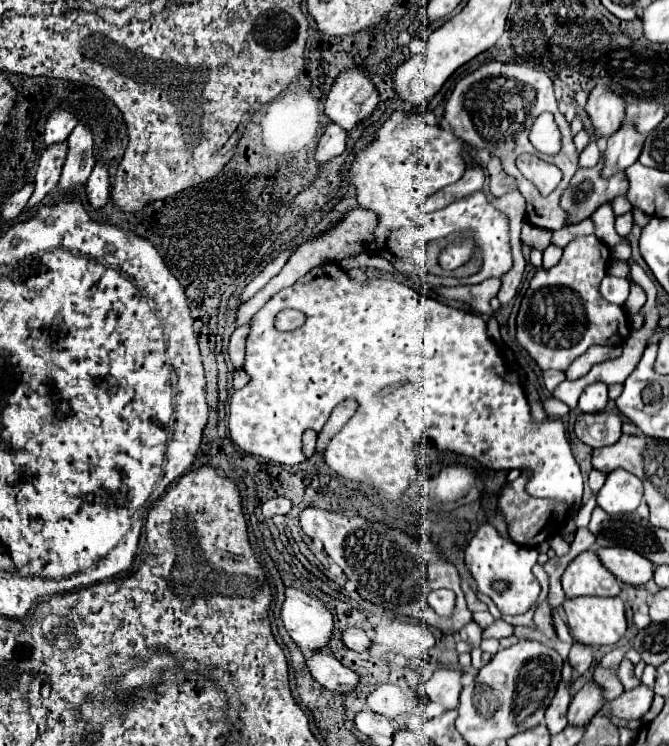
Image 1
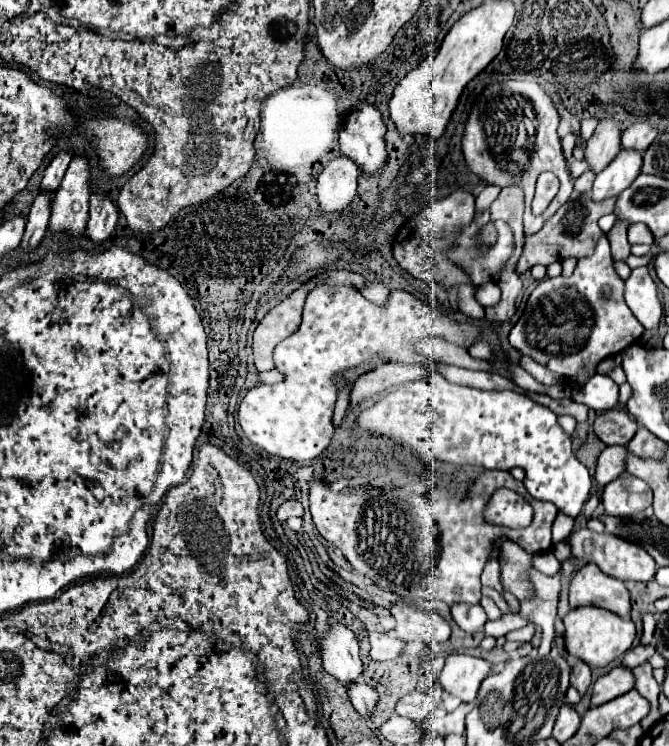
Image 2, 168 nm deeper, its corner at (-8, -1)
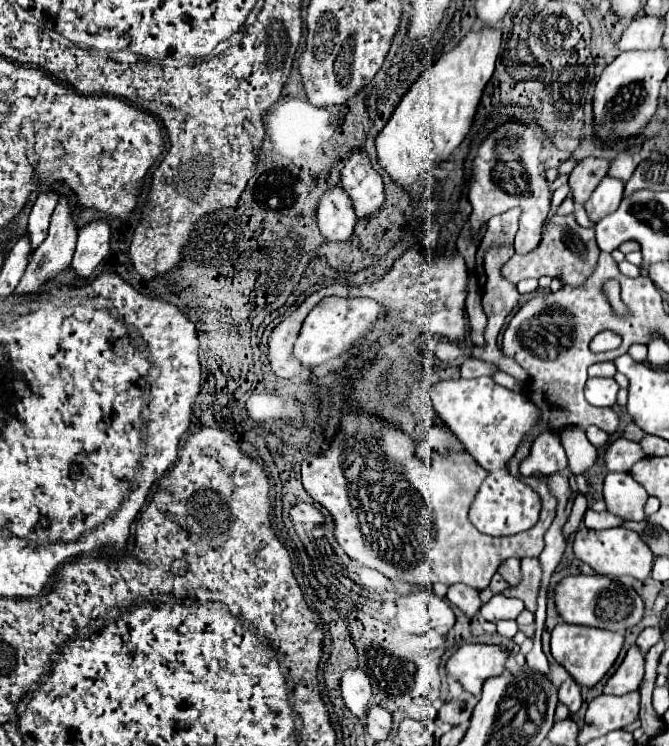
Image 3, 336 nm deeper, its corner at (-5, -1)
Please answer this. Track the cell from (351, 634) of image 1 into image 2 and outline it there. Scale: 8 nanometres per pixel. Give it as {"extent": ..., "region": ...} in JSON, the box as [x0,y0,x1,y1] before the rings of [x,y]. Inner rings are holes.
{"extent":[368,633,402,661],"region":[[[368,633],[370,639],[370,657],[374,661],[388,661],[400,655],[402,641],[388,635],[388,633]]]}

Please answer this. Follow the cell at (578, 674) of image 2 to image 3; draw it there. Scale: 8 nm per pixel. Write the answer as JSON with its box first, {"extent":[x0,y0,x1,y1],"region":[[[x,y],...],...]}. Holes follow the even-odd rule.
{"extent":[559,677,581,713],"region":[[[571,677],[559,687],[559,701],[569,707],[569,713],[579,711],[579,707],[581,707],[581,687]]]}

